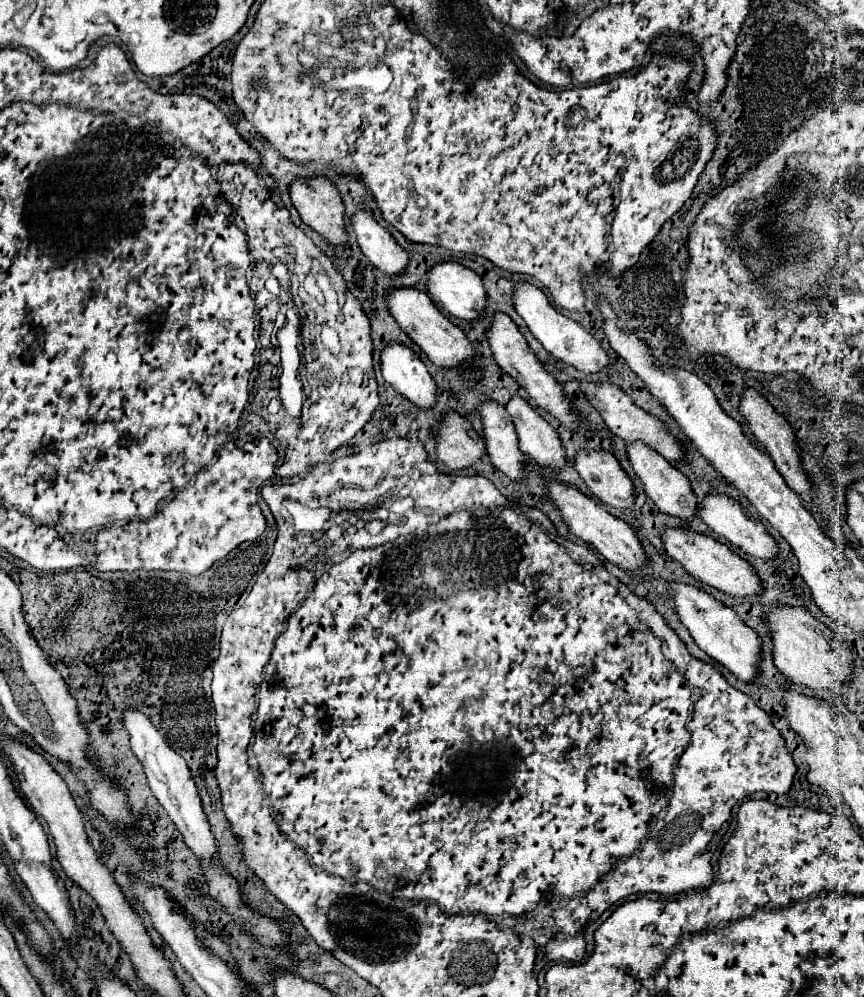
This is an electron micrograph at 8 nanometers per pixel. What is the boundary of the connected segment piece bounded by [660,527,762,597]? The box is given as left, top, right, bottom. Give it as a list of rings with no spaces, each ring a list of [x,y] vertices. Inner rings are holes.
[[[668,527],[662,531],[660,539],[662,539],[666,553],[672,559],[676,559],[678,563],[682,563],[682,567],[692,577],[702,581],[704,585],[716,587],[716,589],[720,589],[728,595],[736,595],[736,597],[748,597],[748,595],[756,595],[762,591],[760,579],[756,577],[752,565],[748,561],[744,561],[742,557],[738,557],[728,545],[716,541],[714,537],[690,531],[686,527]]]

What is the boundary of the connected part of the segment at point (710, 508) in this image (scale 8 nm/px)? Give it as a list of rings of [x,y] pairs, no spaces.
[[[708,493],[704,499],[702,499],[702,505],[698,509],[702,521],[720,537],[724,537],[726,541],[730,541],[734,547],[742,549],[744,553],[750,553],[754,557],[760,557],[760,559],[774,559],[776,553],[778,553],[778,545],[776,541],[766,533],[764,525],[754,519],[736,499],[732,499],[730,495],[722,495],[722,493]]]

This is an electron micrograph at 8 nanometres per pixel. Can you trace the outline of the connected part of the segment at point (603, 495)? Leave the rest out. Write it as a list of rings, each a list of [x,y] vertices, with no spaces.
[[[602,449],[588,453],[578,451],[574,455],[574,469],[584,479],[586,487],[606,505],[618,511],[628,511],[634,505],[632,481],[612,453]]]

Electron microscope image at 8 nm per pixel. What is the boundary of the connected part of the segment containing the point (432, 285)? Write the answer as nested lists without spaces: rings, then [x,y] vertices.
[[[436,263],[428,267],[426,293],[444,311],[460,319],[480,317],[486,305],[482,279],[458,263]]]

